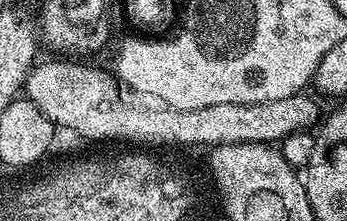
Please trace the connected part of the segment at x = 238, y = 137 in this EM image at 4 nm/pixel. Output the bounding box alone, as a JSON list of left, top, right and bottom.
[25,61,321,147]

